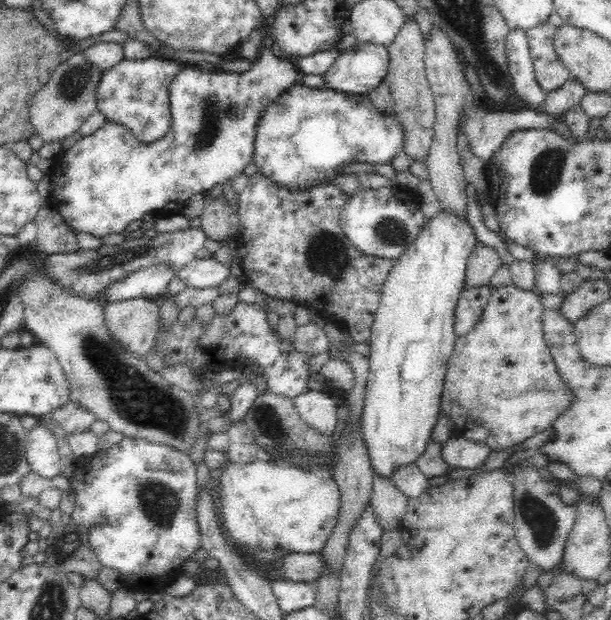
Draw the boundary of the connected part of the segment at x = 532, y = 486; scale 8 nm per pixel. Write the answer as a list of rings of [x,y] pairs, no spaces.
[[[533,466],[516,467],[512,473],[515,540],[529,563],[536,565],[543,573],[552,572],[563,563],[565,543],[578,517],[576,502],[572,505],[564,504],[556,492],[556,484],[556,481],[544,480],[539,469]]]

